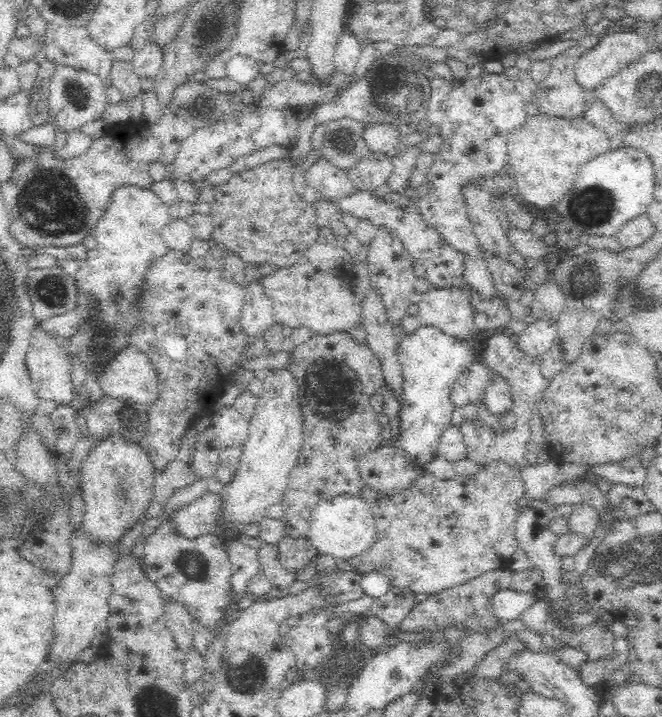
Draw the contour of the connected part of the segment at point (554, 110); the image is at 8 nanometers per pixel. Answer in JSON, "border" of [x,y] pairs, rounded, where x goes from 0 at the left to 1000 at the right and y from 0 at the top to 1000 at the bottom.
{"border":[[[873,63],[841,75],[829,84],[831,98],[828,98],[828,105],[816,116],[795,121],[799,135],[813,149],[816,159],[846,162],[846,165],[867,165],[867,162],[873,162],[873,159],[890,153],[900,139],[903,139],[899,126],[885,124],[870,116],[869,95],[873,82],[885,73],[888,70]]]}

